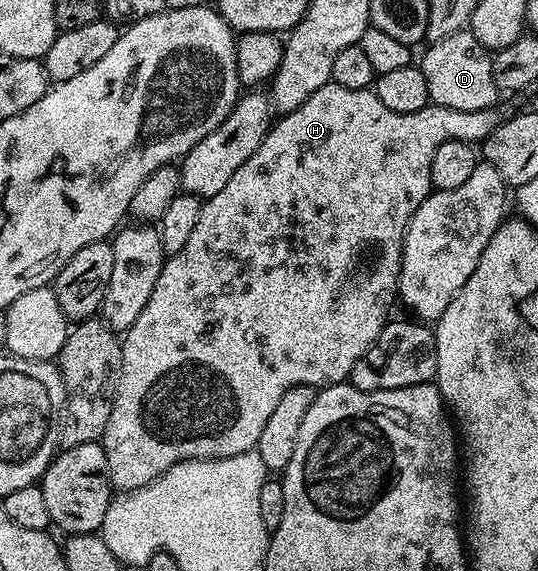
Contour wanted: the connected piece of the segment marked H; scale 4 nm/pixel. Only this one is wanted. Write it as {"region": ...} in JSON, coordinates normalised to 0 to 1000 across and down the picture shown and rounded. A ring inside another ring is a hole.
{"region":[[[615,142],[602,147],[602,154],[587,154],[587,161],[580,161],[580,168],[558,182],[558,189],[522,201],[504,219],[483,259],[476,259],[476,266],[468,266],[468,273],[461,273],[461,280],[439,294],[439,303],[431,315],[424,315],[424,322],[416,322],[416,331],[377,352],[372,385],[364,385],[364,399],[357,399],[349,427],[342,427],[335,441],[310,450],[309,461],[301,464],[297,490],[290,490],[290,504],[283,504],[275,532],[268,532],[268,546],[253,553],[253,567],[245,567],[245,574],[230,580],[225,594],[227,641],[216,650],[212,706],[188,771],[206,853],[219,862],[257,858],[336,809],[362,802],[446,799],[446,792],[461,792],[478,783],[483,757],[491,757],[491,743],[498,743],[498,729],[506,729],[513,706],[520,702],[520,694],[528,694],[528,687],[535,687],[535,680],[604,680],[641,671],[662,630],[669,630],[669,623],[691,609],[699,588],[706,588],[727,555],[725,534],[736,529],[755,401],[773,364],[781,364],[781,357],[788,357],[792,345],[803,338],[799,303],[810,259],[833,245],[875,252],[901,249],[907,236],[926,222],[926,196],[918,189],[892,196],[855,196],[848,189],[805,182],[781,189],[781,196],[729,196],[729,189],[719,189],[699,170],[693,156],[639,154]]]}

